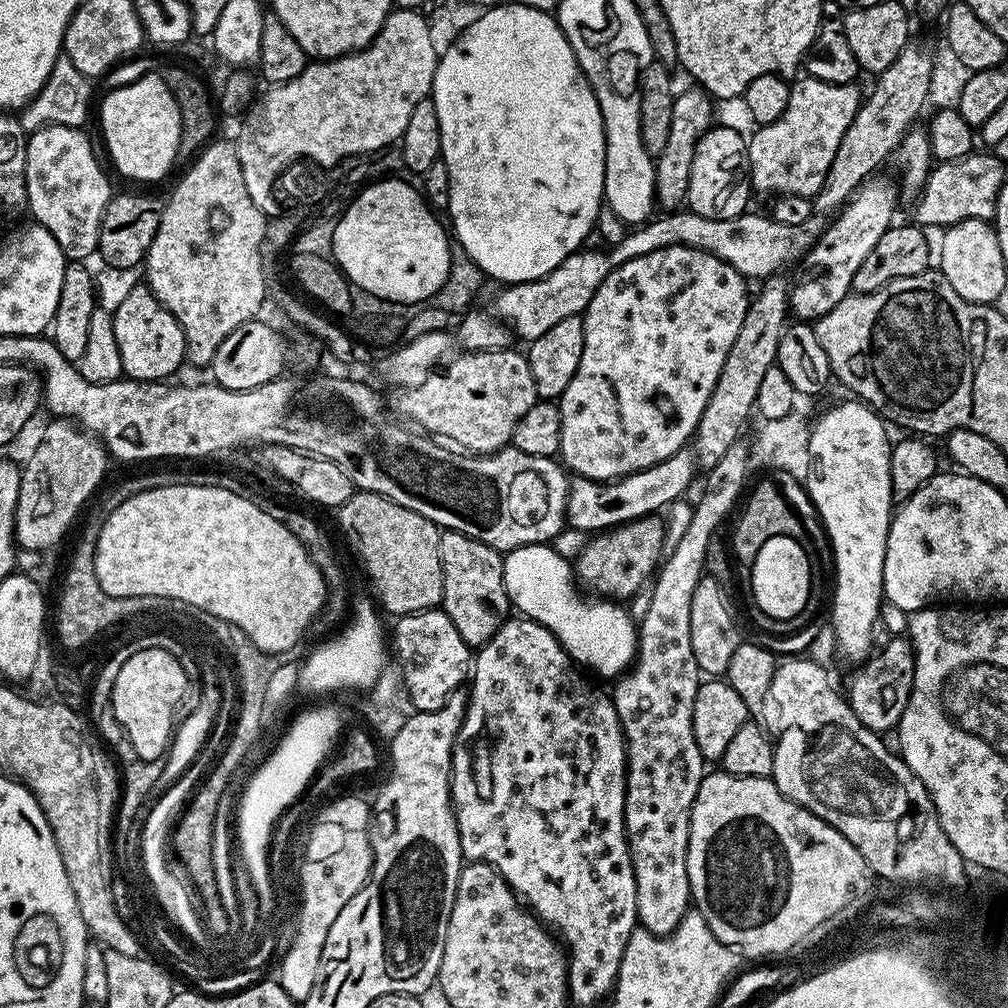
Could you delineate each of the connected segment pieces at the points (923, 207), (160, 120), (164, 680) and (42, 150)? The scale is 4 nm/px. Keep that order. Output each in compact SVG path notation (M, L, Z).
M979 150L964 156L961 160L937 163L928 173L928 181L915 197L915 200L917 199L915 223L929 229L940 230L963 220L991 221L996 214L998 194L1006 183L1004 168L1006 168L1005 161L998 159L994 154L988 153L987 156Z
M163 75L140 76L137 80L132 80L129 84L124 84L121 88L114 89L100 104L100 128L104 131L104 144L108 147L108 152L112 155L112 160L116 163L117 170L122 175L129 176L132 180L160 180L171 170L172 163L177 163L178 153L180 151L180 115L178 114L178 106L174 102L174 94L170 94Z
M164 649L140 650L122 663L113 682L110 705L138 759L155 760L168 752L177 727L174 708L186 691L186 680L178 658Z
M48 124L29 135L26 146L27 211L30 216L32 212L35 223L54 234L54 242L72 262L84 262L87 256L97 255L102 218L114 195L86 133L84 128Z

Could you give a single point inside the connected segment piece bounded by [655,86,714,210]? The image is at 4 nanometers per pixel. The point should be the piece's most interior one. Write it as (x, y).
(692, 117)

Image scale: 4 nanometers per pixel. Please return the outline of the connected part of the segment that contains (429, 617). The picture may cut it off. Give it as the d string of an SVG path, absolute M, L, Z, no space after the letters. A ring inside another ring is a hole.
M439 607L429 608L427 612L414 612L411 616L401 616L395 621L396 623L396 648L394 644L394 652L398 657L399 662L404 667L404 684L403 691L407 694L408 700L413 705L411 706L417 712L433 712L438 710L443 704L448 701L450 693L457 691L461 687L460 683L467 681L470 676L470 665L473 663L474 656L470 651L466 642L462 642L462 634L458 634L458 630L454 630L454 622L450 622L450 618Z

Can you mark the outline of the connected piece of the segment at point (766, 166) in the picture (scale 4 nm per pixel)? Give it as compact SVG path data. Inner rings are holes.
M805 75L790 87L790 102L782 118L759 125L748 140L750 184L760 192L776 192L777 197L815 197L824 185L826 170L834 162L838 142L856 117L862 103L862 92L855 83L831 84Z

